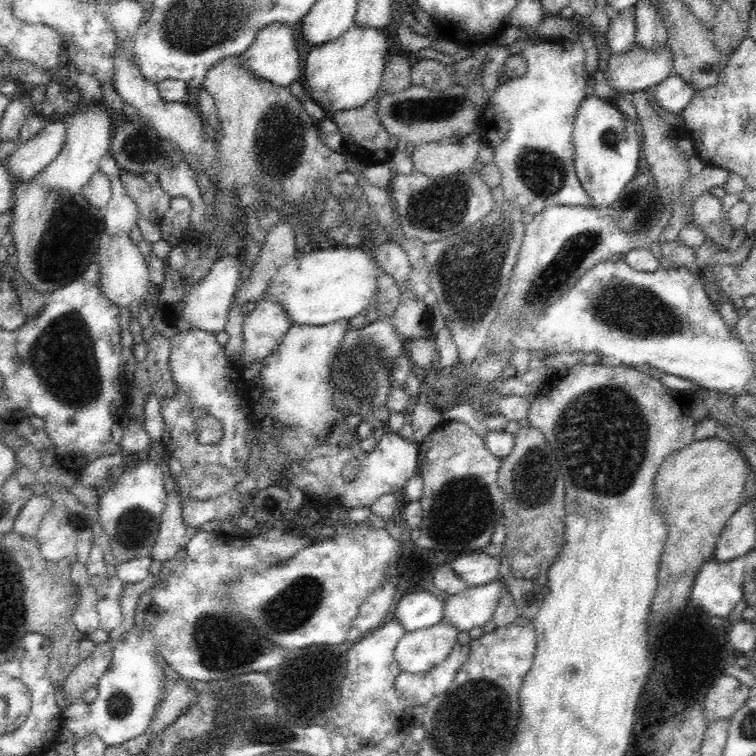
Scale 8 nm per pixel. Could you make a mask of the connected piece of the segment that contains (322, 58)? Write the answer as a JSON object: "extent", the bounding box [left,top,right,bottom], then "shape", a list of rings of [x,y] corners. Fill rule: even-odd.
{"extent":[304,25,390,110],"shape":[[[352,25],[340,38],[314,46],[304,64],[310,96],[323,110],[350,110],[361,107],[376,96],[384,65],[390,56],[382,29]]]}

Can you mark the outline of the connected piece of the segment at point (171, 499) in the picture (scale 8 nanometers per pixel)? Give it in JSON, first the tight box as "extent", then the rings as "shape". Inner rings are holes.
{"extent":[151,490,198,563],"shape":[[[178,490],[167,494],[161,516],[160,532],[152,547],[151,557],[161,563],[176,558],[176,552],[184,549],[198,531],[186,526],[184,522]]]}

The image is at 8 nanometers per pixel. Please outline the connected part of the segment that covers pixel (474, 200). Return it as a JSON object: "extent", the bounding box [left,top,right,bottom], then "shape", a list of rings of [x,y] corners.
{"extent":[389,167,494,243],"shape":[[[478,167],[454,172],[450,176],[432,178],[421,172],[398,173],[389,190],[394,194],[395,212],[399,216],[400,227],[408,239],[418,239],[423,243],[442,240],[463,233],[494,207],[493,188],[479,175]]]}

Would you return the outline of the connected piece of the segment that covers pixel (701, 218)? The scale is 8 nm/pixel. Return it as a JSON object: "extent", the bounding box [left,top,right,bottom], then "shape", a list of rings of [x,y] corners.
{"extent":[691,192,734,248],"shape":[[[710,192],[703,193],[698,196],[698,200],[691,208],[691,222],[700,231],[705,232],[706,239],[718,242],[727,248],[733,237],[734,228],[728,221],[722,219],[723,202]]]}

